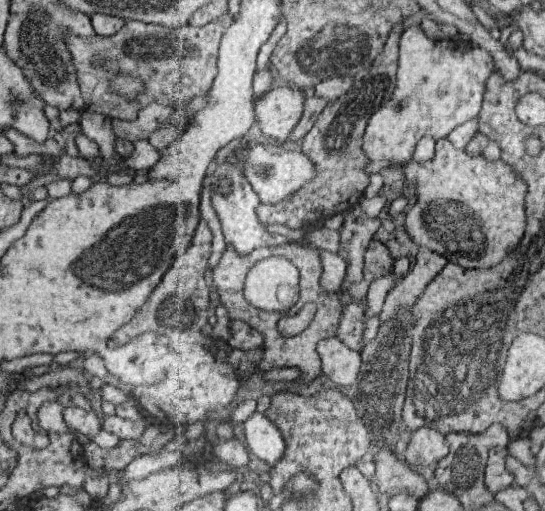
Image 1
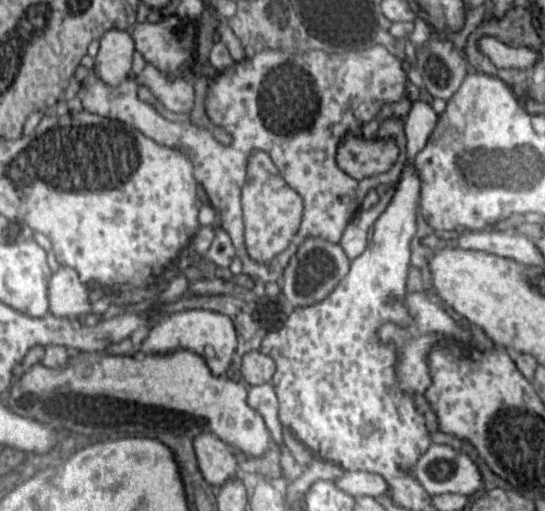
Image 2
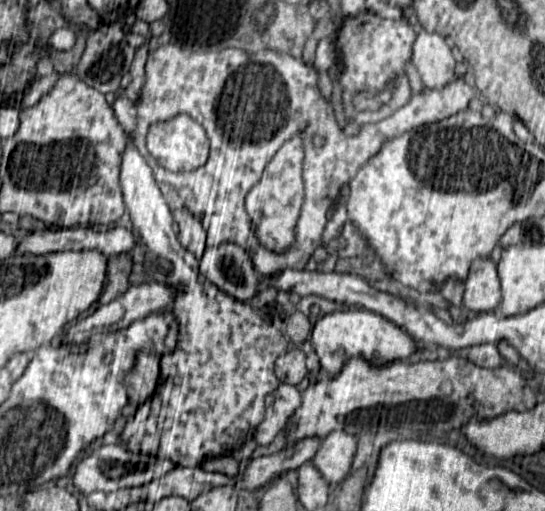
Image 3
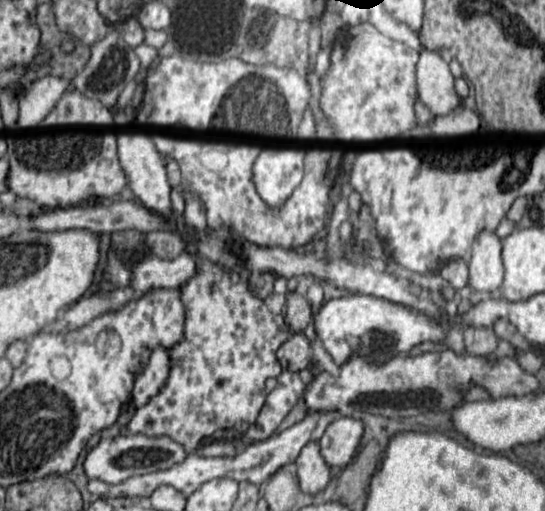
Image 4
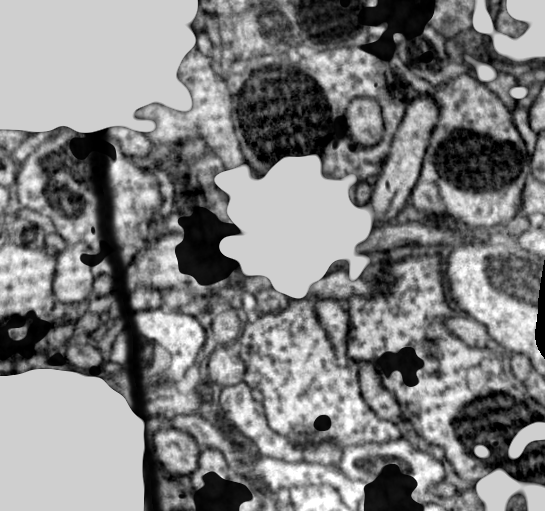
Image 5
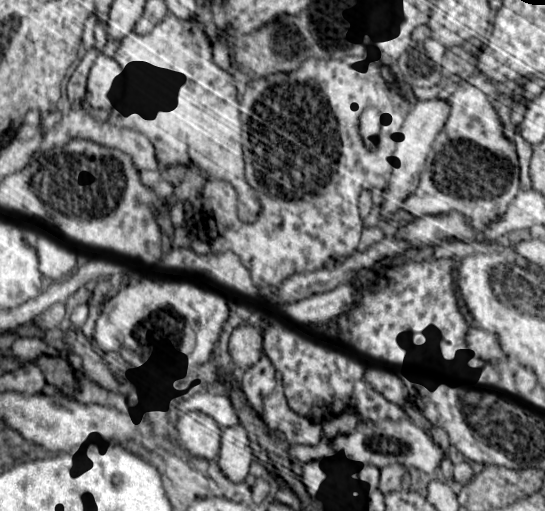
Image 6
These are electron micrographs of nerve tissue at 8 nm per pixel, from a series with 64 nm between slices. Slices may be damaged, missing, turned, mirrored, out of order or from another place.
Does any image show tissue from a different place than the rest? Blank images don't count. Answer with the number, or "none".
1

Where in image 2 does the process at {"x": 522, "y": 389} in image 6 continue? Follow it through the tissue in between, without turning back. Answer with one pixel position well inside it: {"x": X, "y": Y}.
{"x": 527, "y": 364}

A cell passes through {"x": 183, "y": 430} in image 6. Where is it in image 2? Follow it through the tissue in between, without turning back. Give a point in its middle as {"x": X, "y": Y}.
{"x": 218, "y": 463}

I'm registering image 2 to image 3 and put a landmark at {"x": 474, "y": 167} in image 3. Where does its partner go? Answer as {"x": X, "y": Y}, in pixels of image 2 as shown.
{"x": 70, "y": 167}

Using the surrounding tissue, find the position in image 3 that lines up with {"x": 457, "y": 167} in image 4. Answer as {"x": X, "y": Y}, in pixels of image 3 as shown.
{"x": 457, "y": 191}

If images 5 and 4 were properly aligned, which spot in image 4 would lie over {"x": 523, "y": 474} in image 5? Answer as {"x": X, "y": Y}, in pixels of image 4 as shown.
{"x": 16, "y": 465}

